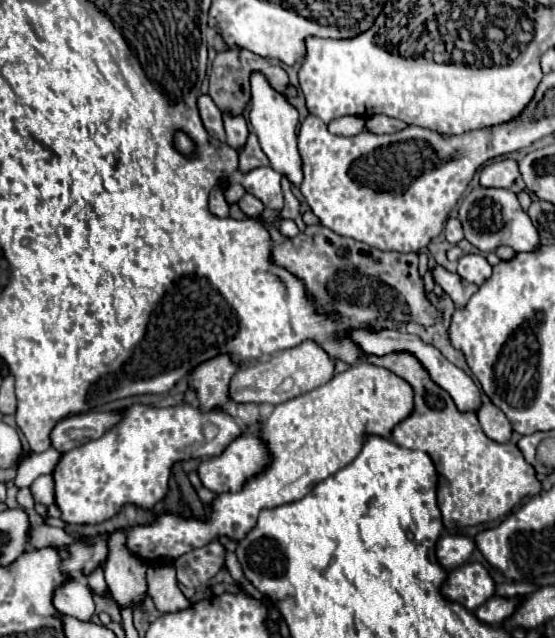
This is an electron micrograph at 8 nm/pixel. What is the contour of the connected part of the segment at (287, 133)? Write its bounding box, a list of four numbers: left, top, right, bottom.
[250,71,302,185]

